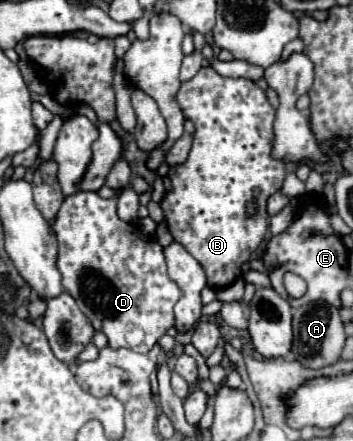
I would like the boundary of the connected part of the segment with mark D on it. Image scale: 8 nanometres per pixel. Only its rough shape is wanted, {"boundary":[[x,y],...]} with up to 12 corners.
{"boundary":[[65,197],[57,269],[109,347],[175,325],[163,247],[117,199]]}

